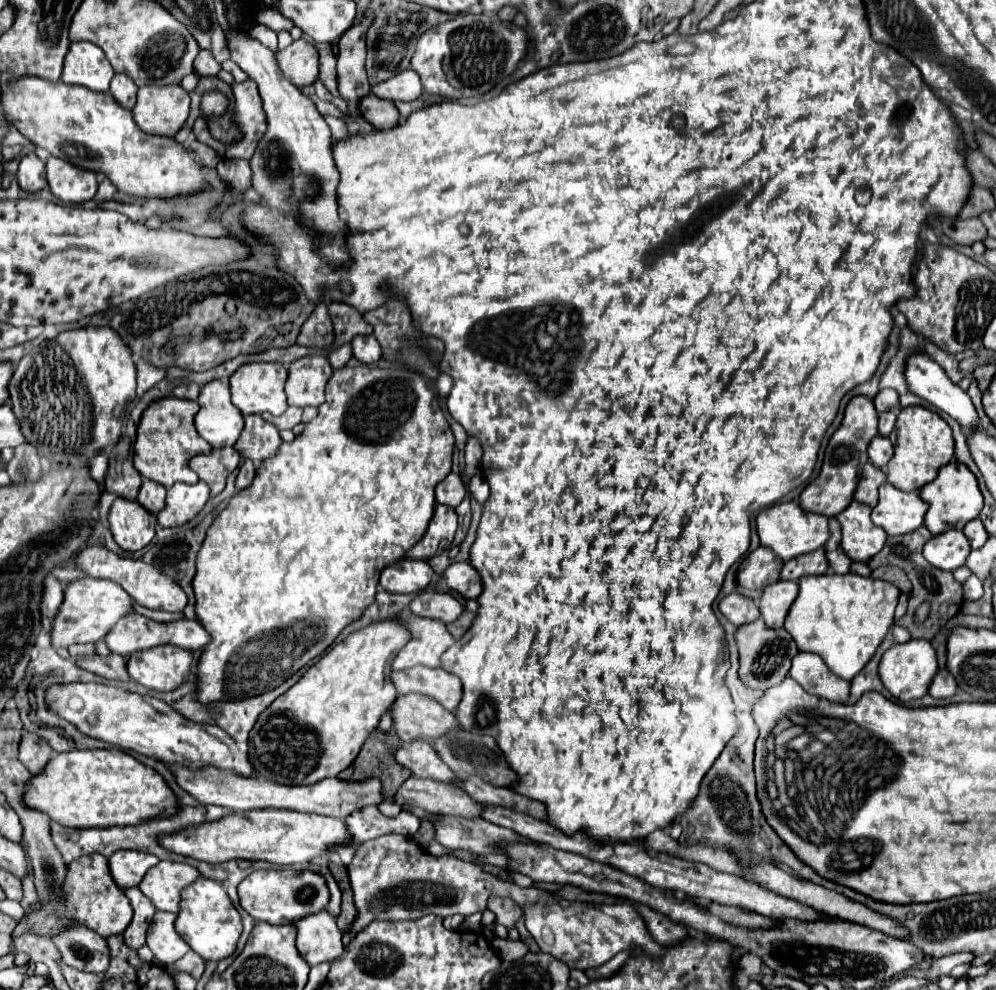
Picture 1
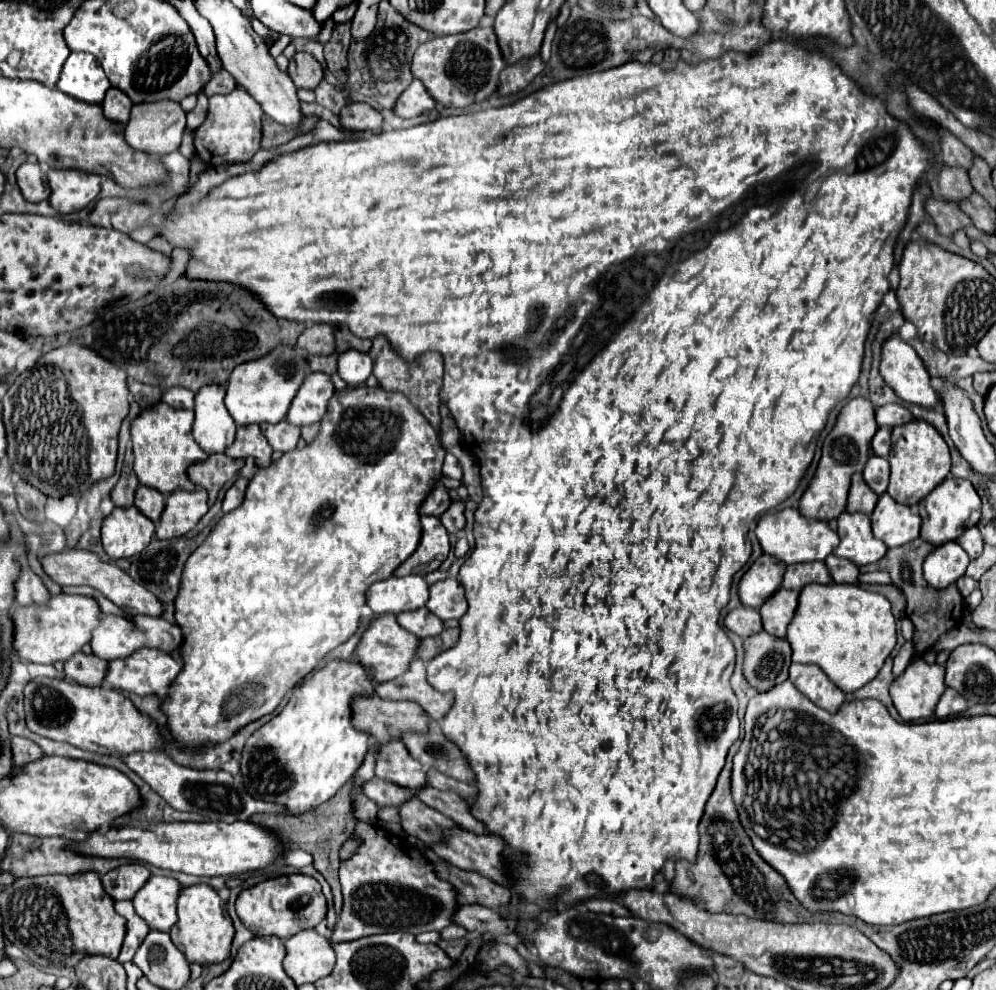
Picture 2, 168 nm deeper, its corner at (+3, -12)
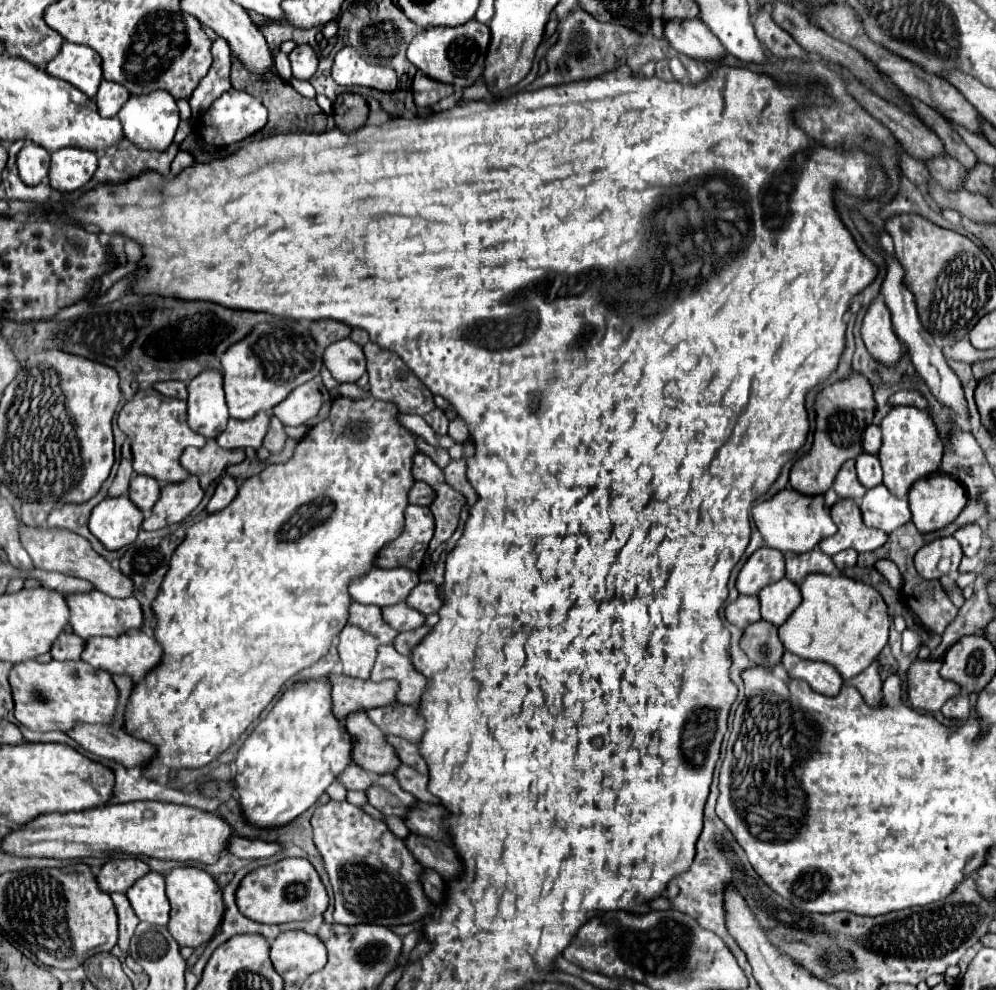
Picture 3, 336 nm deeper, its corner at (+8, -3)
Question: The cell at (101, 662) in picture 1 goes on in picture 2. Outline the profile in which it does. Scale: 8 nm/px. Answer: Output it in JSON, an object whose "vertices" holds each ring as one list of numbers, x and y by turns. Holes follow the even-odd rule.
{"vertices":[[73,654,65,662,65,676,83,686,101,686,107,674,109,662,103,662,95,654]]}

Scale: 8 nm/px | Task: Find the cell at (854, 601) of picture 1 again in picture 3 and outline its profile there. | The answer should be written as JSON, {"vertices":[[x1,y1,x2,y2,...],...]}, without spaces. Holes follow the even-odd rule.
{"vertices":[[812,573,808,575,802,585,802,603,798,609,788,617,784,625,780,625,780,641,784,643,786,651,804,657,804,659,814,659,814,661,826,661,838,669,842,679,850,679,864,671,884,649,888,643,889,631,892,625,892,618,886,613,886,603,882,595,860,581,854,581,844,575,822,575,822,573]]}

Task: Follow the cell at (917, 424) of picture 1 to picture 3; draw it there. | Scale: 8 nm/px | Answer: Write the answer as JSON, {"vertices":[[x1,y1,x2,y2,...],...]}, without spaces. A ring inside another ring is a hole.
{"vertices":[[892,407,890,413,882,419,882,447,878,451,878,459,882,463,884,471,884,485,894,493,896,497,906,497,912,483,934,473,942,461,944,445,938,437,934,421,928,417,928,413,916,409,916,407]]}

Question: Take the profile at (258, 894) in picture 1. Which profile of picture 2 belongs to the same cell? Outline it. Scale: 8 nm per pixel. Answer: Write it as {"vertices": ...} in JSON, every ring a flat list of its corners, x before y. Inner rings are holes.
{"vertices":[[303,874,269,878,265,882,259,882,251,888,241,890,241,894,237,898,237,916,255,936,277,936,281,940,287,940,301,930,315,928,325,918,325,914,327,914,327,902,325,902,325,896,321,894,321,884,315,878,309,878,309,876,303,876]]}

